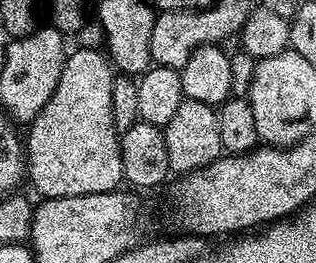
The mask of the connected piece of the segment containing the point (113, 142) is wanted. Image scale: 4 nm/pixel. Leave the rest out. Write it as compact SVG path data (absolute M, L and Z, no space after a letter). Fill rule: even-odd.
M84 47L81 51L73 50L69 54L62 69L62 77L58 77L58 89L54 89L50 101L46 101L27 131L26 175L30 183L32 179L36 186L37 196L45 199L82 197L86 193L115 191L124 183L121 132L114 125L114 67L103 50Z

